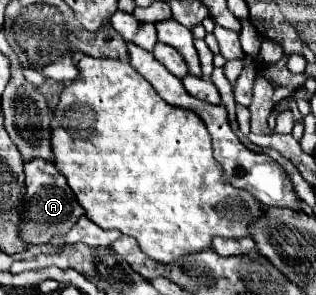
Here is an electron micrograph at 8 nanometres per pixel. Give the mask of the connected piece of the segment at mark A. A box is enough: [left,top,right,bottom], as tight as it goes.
[21,159,85,243]

